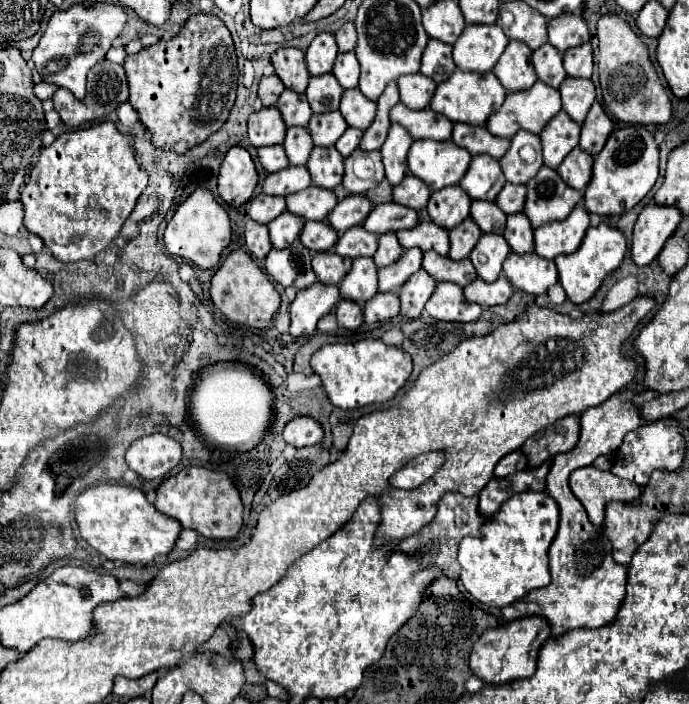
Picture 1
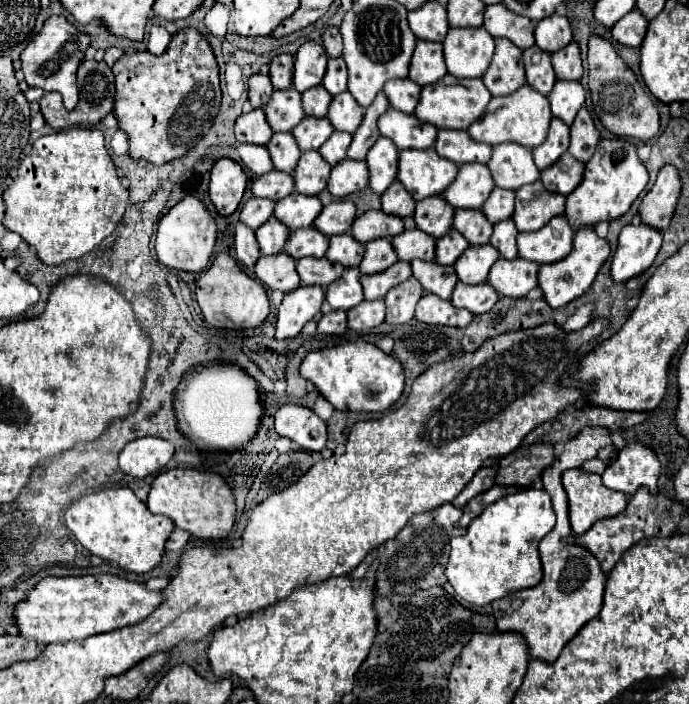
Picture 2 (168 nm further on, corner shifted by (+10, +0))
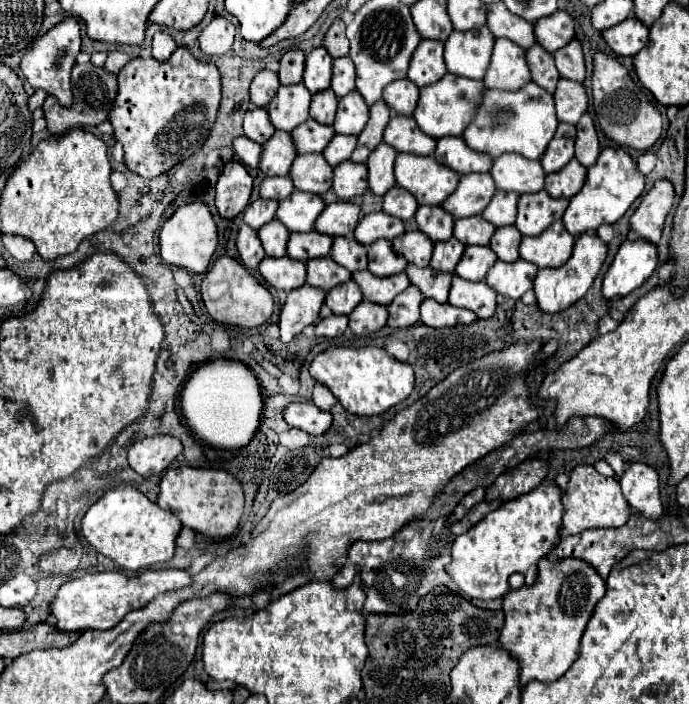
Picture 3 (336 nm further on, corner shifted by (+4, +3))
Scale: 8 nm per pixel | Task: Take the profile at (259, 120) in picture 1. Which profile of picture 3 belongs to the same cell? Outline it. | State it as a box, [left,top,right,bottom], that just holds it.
[244,109,274,143]

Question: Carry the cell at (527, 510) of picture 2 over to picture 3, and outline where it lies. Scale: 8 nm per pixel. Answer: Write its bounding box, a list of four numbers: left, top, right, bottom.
[446,483,564,599]

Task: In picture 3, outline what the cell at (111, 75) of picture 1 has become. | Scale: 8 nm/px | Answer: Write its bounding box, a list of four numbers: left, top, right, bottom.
[42,63,116,135]

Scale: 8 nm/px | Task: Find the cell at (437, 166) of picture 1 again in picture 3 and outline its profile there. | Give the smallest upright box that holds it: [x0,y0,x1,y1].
[394,153,460,205]

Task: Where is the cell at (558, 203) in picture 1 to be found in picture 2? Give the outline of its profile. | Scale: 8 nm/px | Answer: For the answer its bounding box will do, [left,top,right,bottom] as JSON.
[512,180,566,232]

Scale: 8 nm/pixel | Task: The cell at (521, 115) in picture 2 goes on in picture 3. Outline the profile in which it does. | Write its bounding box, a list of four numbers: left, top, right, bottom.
[462,81,556,159]

